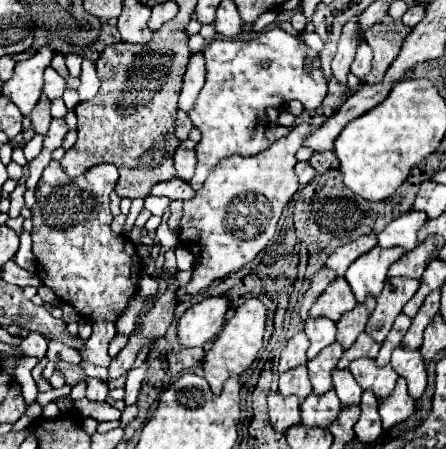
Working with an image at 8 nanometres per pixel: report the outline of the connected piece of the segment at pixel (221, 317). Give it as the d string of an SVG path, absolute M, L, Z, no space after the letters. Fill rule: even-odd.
M208 297L190 307L178 321L178 339L182 347L198 347L218 337L226 323L226 311L230 309L230 297Z

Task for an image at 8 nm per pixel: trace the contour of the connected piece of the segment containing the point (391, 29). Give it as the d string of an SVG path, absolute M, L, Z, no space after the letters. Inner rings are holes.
M384 17L384 21L376 23L372 29L366 31L364 39L374 51L372 59L372 71L366 75L366 83L380 83L380 79L386 75L390 63L400 53L400 47L410 33L408 27L402 25L402 21L394 21L392 17Z

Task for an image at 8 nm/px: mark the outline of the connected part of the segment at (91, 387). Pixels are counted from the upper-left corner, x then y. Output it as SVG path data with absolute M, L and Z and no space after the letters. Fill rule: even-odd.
M90 379L88 385L86 385L86 397L90 401L98 401L98 403L104 403L106 397L108 397L108 385L104 381L98 381L98 379Z

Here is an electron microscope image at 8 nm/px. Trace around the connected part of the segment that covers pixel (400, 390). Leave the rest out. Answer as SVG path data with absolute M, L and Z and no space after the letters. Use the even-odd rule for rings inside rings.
M398 379L392 395L386 401L380 401L378 411L382 417L384 429L392 429L392 427L404 423L414 413L414 399L408 395L404 379Z

